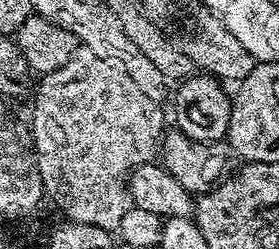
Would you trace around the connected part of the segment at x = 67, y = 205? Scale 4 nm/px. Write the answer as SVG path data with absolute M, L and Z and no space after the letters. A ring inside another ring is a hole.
M78 47L59 71L44 74L38 81L41 82L35 85L37 98L33 101L31 148L37 159L45 197L57 204L65 221L106 231L120 230L121 220L131 208L127 178L133 170L150 164L158 156L163 140L165 117L157 110L158 102L143 95L139 83L121 70L120 65L84 47Z

